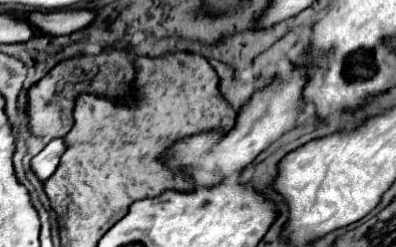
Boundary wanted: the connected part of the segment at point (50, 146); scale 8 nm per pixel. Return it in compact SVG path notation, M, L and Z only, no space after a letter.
M53 139L53 141L47 143L47 147L39 155L33 157L31 167L41 181L47 181L55 173L57 165L59 165L59 159L65 153L65 149L67 149L65 139Z

